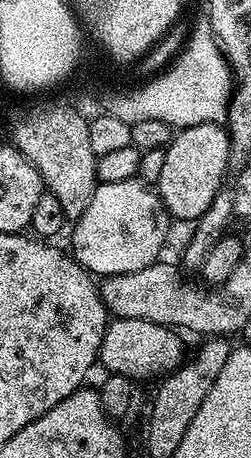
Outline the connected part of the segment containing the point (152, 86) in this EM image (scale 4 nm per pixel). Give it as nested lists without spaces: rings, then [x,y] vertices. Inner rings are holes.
[[[211,28],[196,29],[180,58],[165,73],[137,89],[120,91],[120,101],[112,105],[122,123],[133,125],[142,119],[162,119],[173,130],[194,127],[198,123],[224,123],[228,119],[228,102],[232,100],[234,78],[228,61]]]

